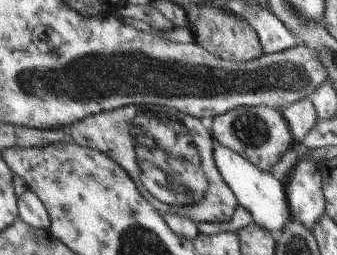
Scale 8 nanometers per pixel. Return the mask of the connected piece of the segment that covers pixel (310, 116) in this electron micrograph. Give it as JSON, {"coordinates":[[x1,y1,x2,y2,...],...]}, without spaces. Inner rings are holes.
{"coordinates":[[310,98,296,101,281,110,289,123,294,141,302,142,303,138,314,130,317,120,317,109]]}

